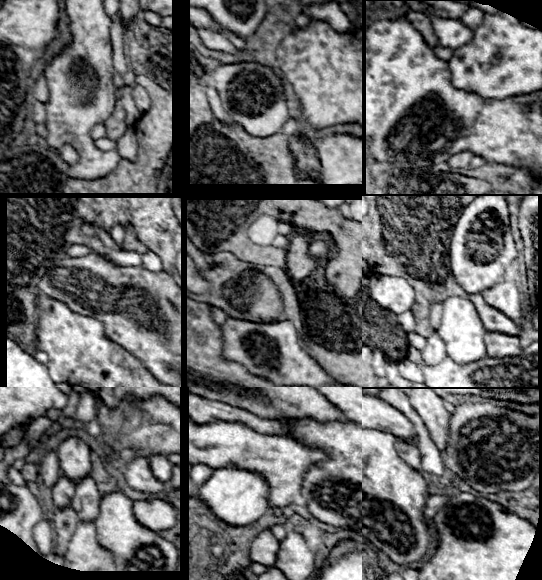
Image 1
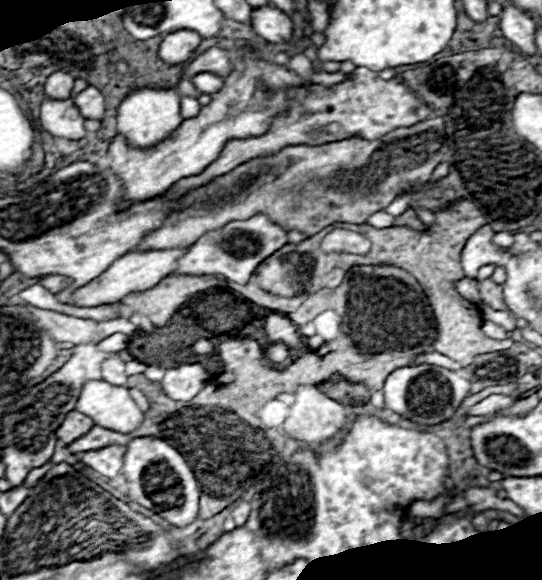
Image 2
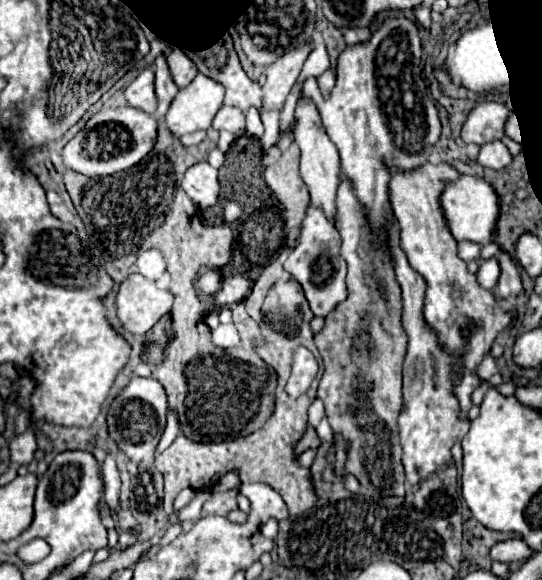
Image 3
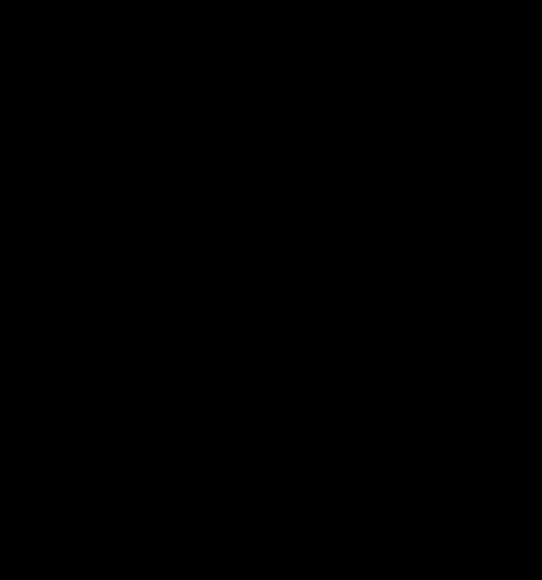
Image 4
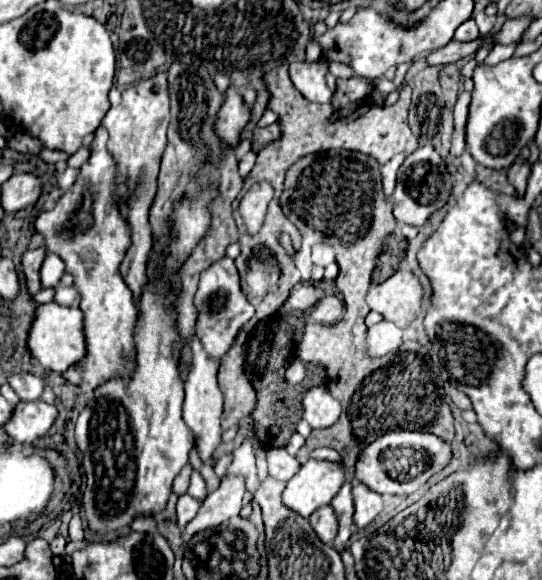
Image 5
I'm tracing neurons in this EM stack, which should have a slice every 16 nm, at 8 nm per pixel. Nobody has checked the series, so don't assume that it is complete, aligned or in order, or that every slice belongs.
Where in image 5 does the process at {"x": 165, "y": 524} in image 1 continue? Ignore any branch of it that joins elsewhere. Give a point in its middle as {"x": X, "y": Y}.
{"x": 6, "y": 281}

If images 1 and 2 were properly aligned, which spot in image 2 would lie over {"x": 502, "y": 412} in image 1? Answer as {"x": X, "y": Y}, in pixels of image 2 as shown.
{"x": 24, "y": 381}

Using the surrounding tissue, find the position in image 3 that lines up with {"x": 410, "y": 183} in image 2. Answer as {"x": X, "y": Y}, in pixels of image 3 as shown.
{"x": 345, "y": 449}

